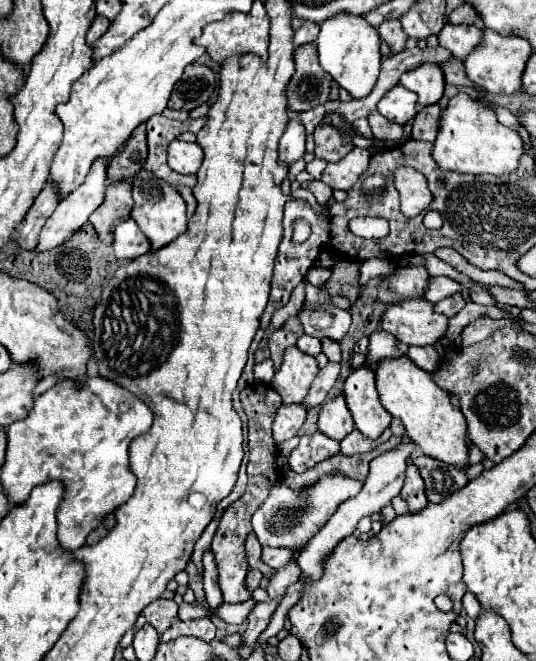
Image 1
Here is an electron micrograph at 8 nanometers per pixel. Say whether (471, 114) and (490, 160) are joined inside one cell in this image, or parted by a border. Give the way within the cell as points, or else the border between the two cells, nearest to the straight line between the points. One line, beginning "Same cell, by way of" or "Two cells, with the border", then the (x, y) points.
Same cell, by way of (477, 139)

